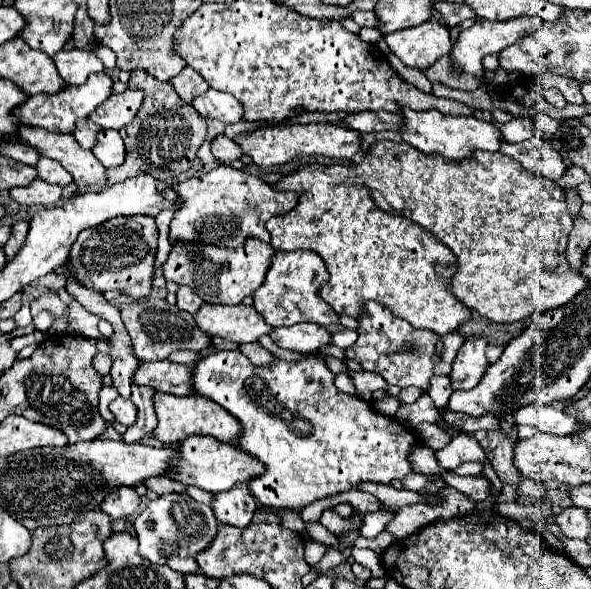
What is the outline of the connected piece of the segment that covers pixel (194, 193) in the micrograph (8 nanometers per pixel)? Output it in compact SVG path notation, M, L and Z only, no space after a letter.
M218 166L202 178L190 178L174 184L174 190L184 198L184 206L174 212L170 222L170 240L198 240L204 244L216 244L226 248L242 246L248 236L266 242L264 224L272 216L290 212L298 204L296 192L282 192L266 184L262 178L252 176L232 166Z

